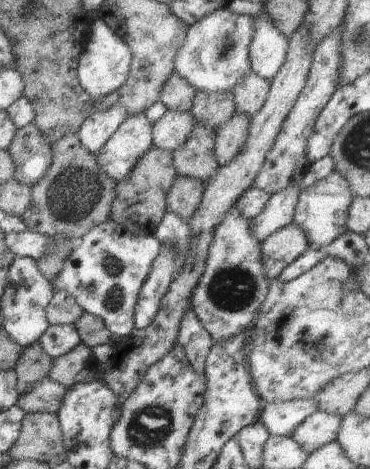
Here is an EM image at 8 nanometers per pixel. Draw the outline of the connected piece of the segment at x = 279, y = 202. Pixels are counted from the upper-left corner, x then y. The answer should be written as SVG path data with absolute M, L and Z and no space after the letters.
M300 183L300 186L291 186L272 194L265 208L251 219L251 232L258 244L262 244L268 236L293 223L295 204L297 204L301 186Z

